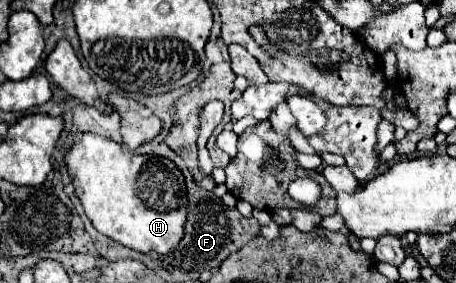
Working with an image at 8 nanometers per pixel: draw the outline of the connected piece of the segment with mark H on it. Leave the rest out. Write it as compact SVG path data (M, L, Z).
M84 133L80 141L76 141L66 153L66 161L68 173L72 175L72 181L76 185L76 195L82 201L88 219L100 233L140 253L156 251L158 255L168 255L178 247L188 223L188 191L182 171L170 159L132 155L130 151L124 151L122 143L116 143L110 137Z

